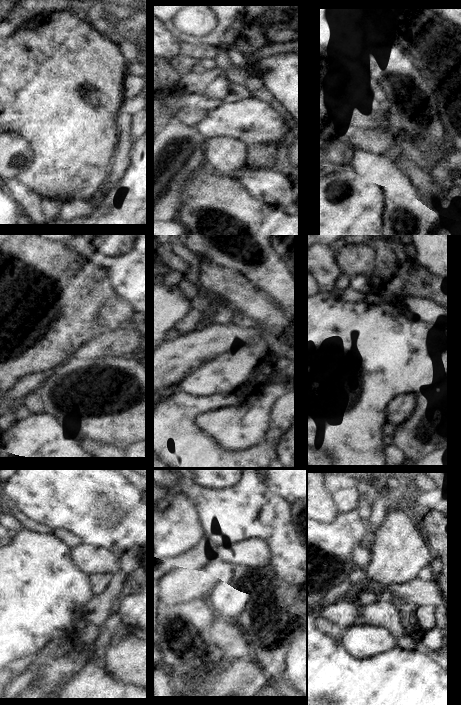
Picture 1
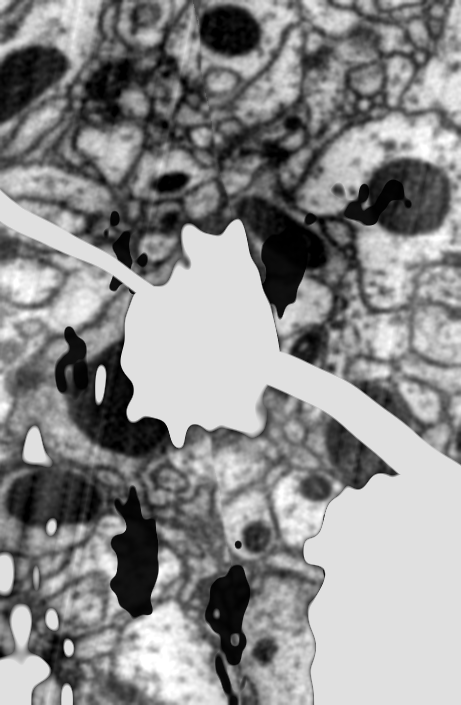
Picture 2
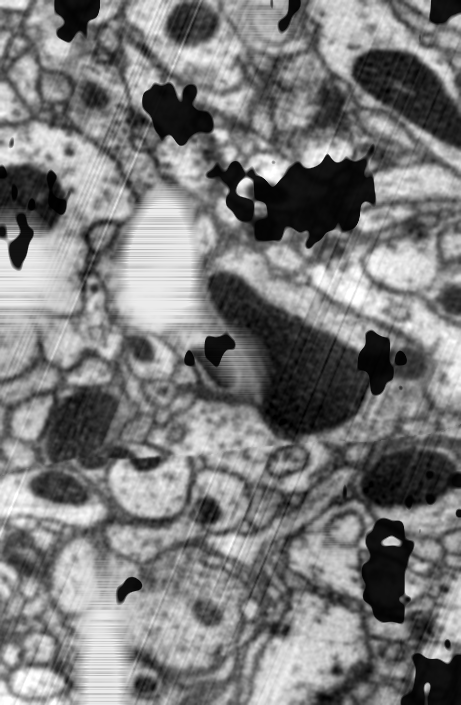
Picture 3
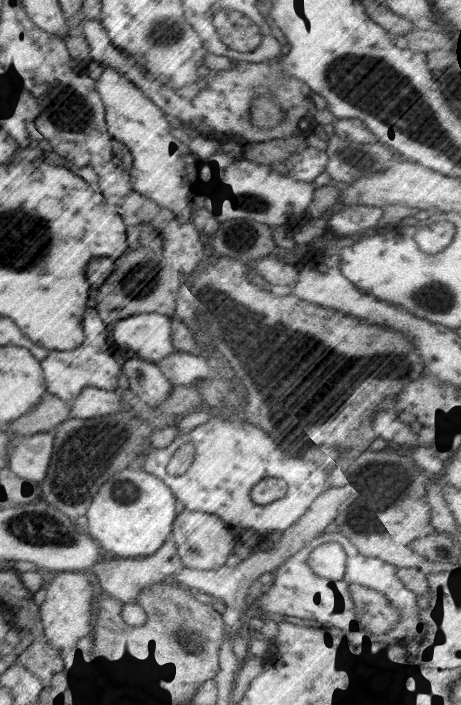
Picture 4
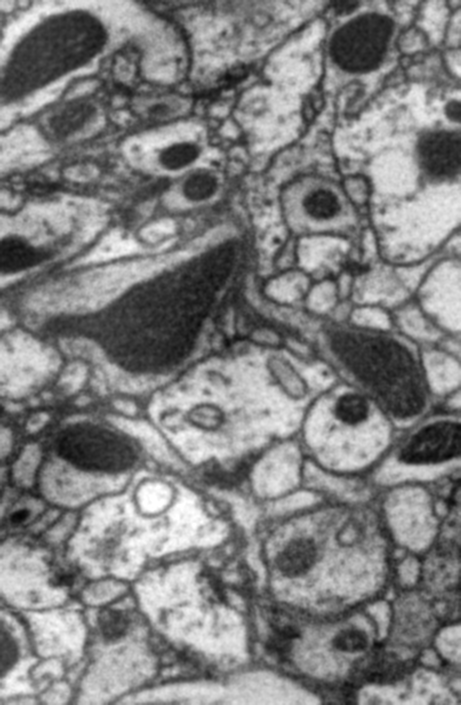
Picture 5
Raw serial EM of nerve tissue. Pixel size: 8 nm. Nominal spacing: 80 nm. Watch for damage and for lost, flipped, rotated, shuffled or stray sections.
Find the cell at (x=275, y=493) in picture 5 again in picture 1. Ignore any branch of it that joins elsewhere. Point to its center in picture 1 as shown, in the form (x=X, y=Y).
(x=412, y=205)

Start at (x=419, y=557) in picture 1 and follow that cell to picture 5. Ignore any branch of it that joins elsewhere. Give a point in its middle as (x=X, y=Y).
(x=410, y=519)

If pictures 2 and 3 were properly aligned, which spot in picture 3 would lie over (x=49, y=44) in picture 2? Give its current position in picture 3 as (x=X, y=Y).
(x=375, y=51)

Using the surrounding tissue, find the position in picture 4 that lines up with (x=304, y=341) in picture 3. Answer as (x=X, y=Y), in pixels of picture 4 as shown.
(x=287, y=348)

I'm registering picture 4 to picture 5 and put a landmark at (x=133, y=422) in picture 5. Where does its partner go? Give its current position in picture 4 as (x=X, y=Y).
(x=342, y=487)

